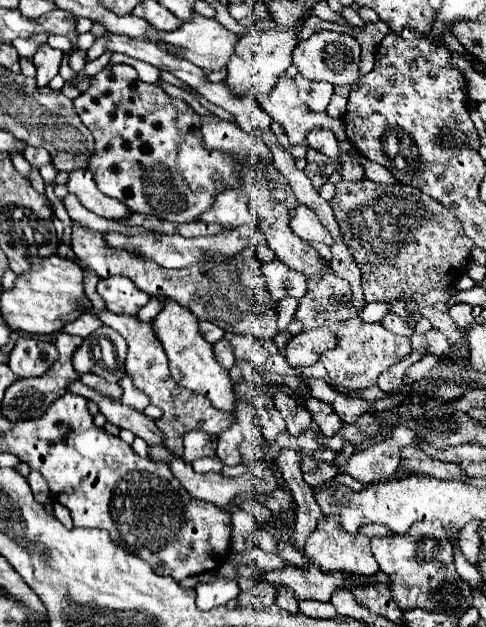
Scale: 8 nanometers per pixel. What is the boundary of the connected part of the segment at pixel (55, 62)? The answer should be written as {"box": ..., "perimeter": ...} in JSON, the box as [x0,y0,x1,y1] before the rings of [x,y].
{"box":[33,43,63,87],"perimeter":[[[43,43],[37,53],[33,55],[33,63],[37,67],[37,85],[45,87],[57,73],[59,73],[59,65],[61,65],[63,53],[59,49],[49,47],[47,43]]]}

